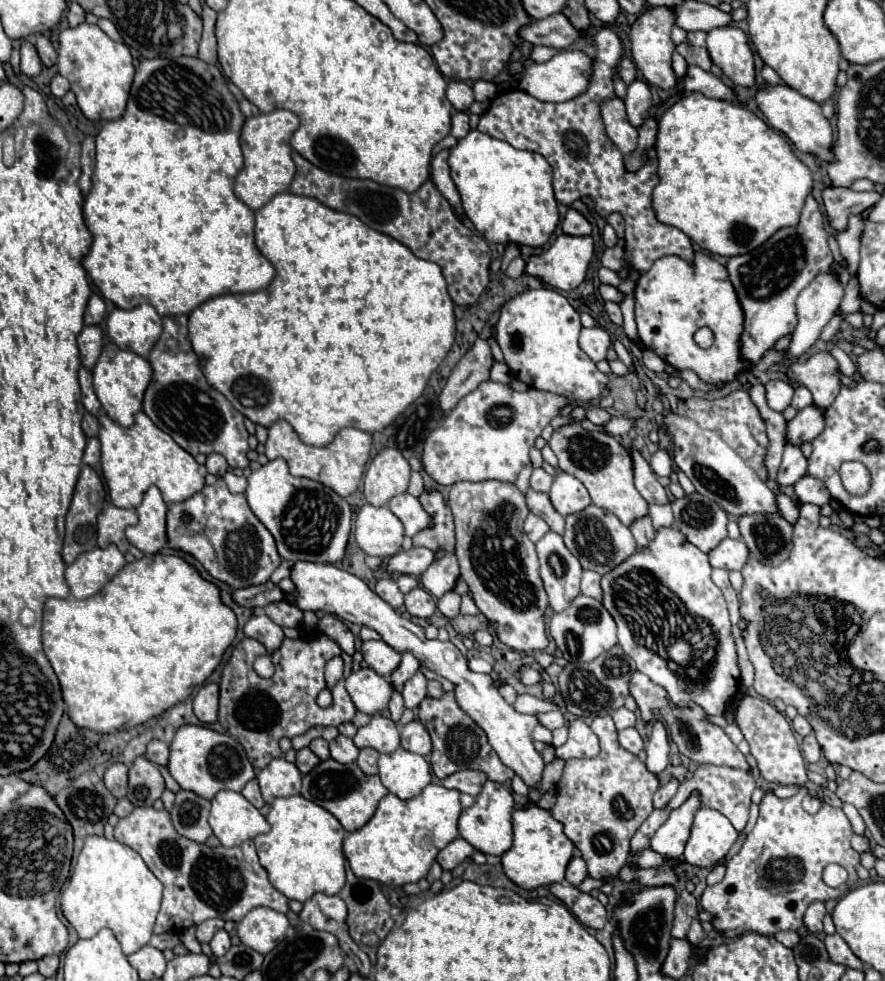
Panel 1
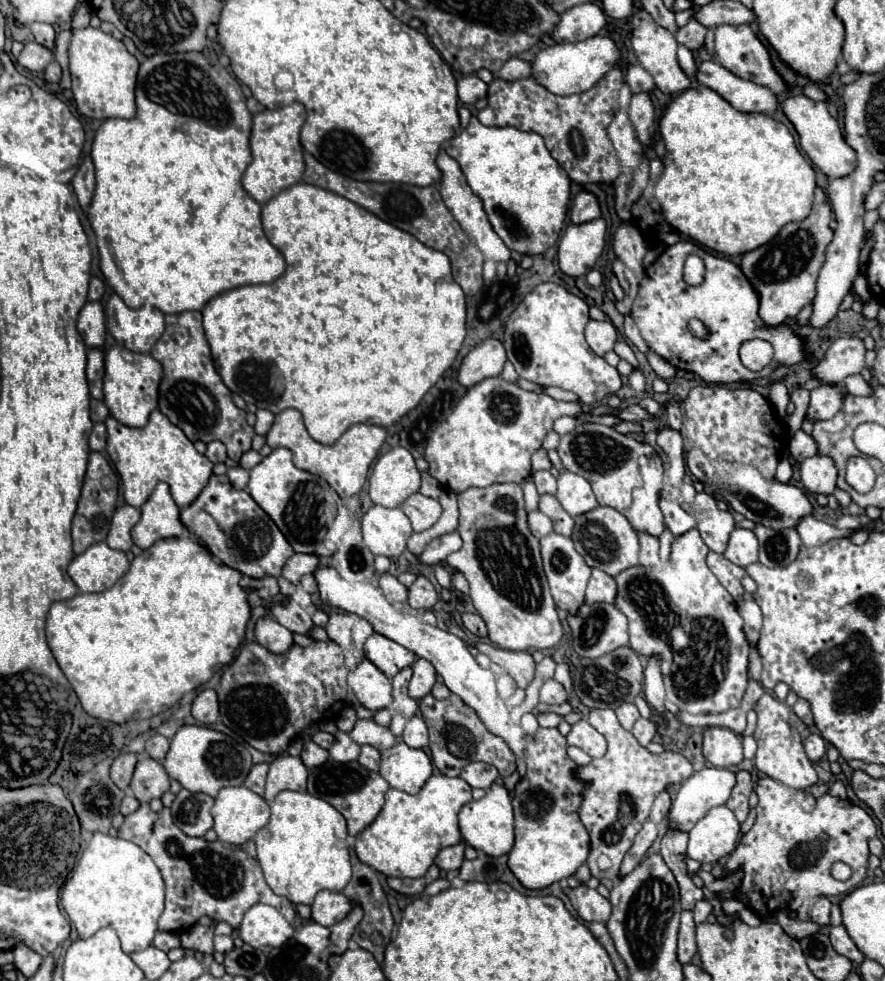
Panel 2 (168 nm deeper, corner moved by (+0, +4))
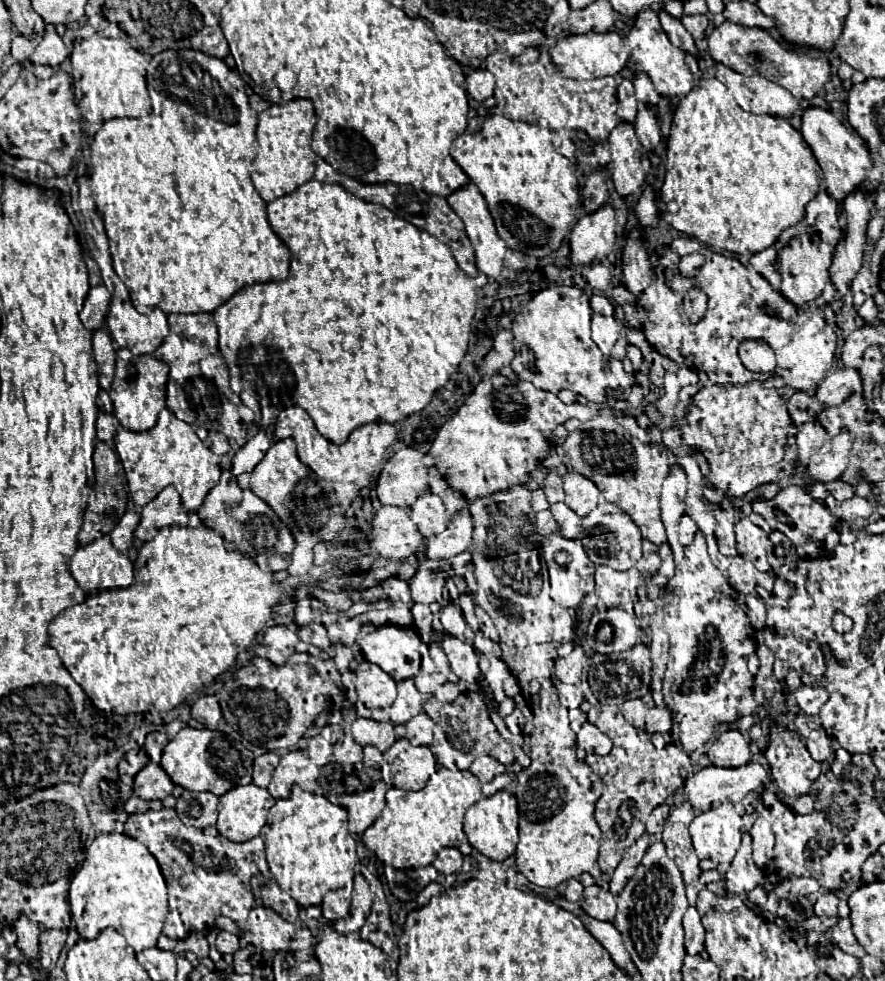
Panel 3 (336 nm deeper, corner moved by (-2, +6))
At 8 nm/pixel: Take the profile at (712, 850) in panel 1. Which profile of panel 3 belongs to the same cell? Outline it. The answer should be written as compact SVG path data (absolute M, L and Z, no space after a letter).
M728 801L698 813L690 823L696 855L700 859L712 859L714 863L730 863L744 833L742 815L742 805Z

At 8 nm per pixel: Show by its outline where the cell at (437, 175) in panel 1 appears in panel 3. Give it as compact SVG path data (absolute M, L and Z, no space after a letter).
M468 181L466 185L462 185L460 189L456 189L454 193L448 195L448 201L452 205L452 209L458 213L458 217L462 217L464 227L466 227L466 235L474 247L474 255L476 255L476 267L478 271L482 271L488 277L494 277L502 265L504 265L504 255L508 251L506 243L500 239L500 235L496 233L496 225L494 225L494 217L486 205L486 199L482 197L478 185L474 181Z

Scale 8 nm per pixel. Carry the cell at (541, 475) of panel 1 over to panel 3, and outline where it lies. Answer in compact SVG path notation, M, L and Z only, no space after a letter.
M548 473L546 479L544 479L544 485L542 485L542 491L544 491L544 495L546 495L546 499L548 499L550 503L562 501L562 497L564 497L562 477L558 477L556 473Z

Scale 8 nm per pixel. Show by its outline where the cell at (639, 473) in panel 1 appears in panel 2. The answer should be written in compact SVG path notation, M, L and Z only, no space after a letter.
M662 497L662 499L660 499L660 509L662 509L662 513L664 513L664 519L666 519L668 529L670 529L676 537L680 537L680 535L684 535L686 531L690 531L690 529L696 527L696 517L690 515L688 511L684 511L684 509L680 507L680 503L672 503L672 501L668 501L668 499Z

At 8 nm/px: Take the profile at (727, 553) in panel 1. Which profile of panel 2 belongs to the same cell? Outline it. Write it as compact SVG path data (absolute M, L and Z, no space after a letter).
M736 527L730 535L724 557L740 567L748 567L758 561L758 539L750 529Z

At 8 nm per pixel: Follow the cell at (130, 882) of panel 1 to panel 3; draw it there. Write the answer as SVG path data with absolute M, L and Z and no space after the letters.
M116 831L98 833L92 839L82 867L70 879L68 903L80 937L94 939L110 927L126 937L128 949L134 955L156 947L170 911L168 885L158 861L140 841Z

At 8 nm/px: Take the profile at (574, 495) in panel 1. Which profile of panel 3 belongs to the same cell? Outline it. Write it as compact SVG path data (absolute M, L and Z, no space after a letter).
M568 471L564 477L564 503L578 515L586 517L598 503L600 493L596 485L576 471Z

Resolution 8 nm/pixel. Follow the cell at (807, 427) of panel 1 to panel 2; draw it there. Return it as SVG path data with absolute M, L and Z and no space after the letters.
M822 383L820 387L810 391L810 407L808 407L808 419L812 421L820 421L820 419L832 419L844 405L844 395L848 395L848 391L844 393L842 389L846 389L844 385L836 385L836 387L828 387L828 383Z

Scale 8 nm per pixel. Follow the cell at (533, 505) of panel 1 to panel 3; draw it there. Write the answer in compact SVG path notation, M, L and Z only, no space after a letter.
M562 501L558 503L552 503L550 505L550 513L556 521L556 527L558 527L558 533L566 539L576 539L578 533L580 533L580 525L582 525L582 519L572 513Z

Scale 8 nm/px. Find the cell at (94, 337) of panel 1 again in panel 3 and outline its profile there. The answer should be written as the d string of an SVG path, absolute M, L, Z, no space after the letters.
M104 285L100 287L92 287L86 303L84 303L84 309L80 311L80 321L86 329L90 331L96 331L102 327L102 319L104 319L104 313L108 313L108 303L110 303L110 293L106 291Z

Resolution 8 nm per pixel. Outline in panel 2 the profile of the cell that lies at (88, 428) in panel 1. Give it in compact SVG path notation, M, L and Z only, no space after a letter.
M92 399L92 403L90 403L90 417L92 417L92 421L94 421L94 423L100 423L100 421L104 421L108 415L110 415L110 413L108 413L106 403L104 403L104 401L98 401L98 399Z

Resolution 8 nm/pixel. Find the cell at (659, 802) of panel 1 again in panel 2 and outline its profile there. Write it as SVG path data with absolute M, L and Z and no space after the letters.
M662 791L662 793L656 797L654 805L652 805L652 811L650 811L650 821L654 821L656 825L658 825L658 823L662 823L662 821L666 819L668 811L670 811L670 805L672 805L670 795L668 795L666 791Z

